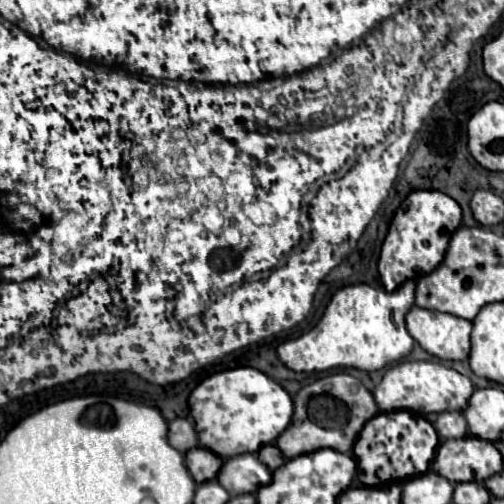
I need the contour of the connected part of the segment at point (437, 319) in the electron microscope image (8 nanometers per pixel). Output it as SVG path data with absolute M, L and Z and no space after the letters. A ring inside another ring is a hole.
M421 307L407 313L407 331L431 355L447 361L465 361L471 351L471 321Z

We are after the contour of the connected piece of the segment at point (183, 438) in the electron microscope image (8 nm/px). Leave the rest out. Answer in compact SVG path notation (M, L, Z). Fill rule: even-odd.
M175 419L169 423L169 443L173 443L173 447L177 447L177 451L185 453L199 445L197 431L193 429L193 425L187 419Z

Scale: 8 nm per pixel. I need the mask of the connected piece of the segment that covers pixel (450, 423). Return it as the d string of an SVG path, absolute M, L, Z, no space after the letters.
M445 411L437 415L435 419L435 431L441 439L451 439L451 437L465 437L467 435L467 423L463 413L459 411Z

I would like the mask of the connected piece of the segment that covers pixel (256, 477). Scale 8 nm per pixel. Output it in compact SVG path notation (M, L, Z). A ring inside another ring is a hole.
M245 453L229 457L217 473L217 481L229 491L229 495L255 493L261 485L271 481L271 471L257 459L257 455Z

